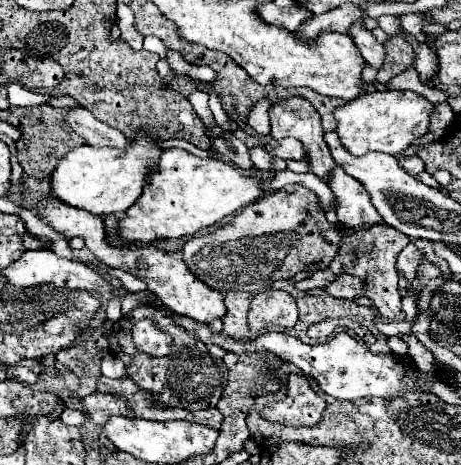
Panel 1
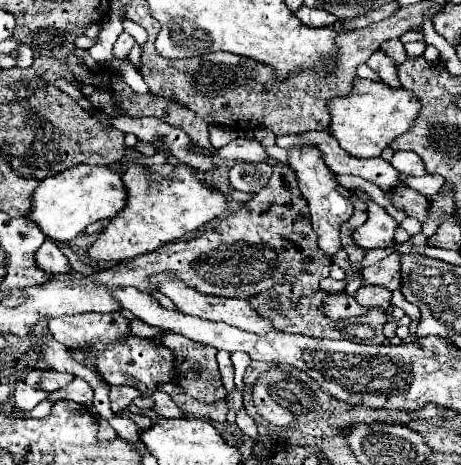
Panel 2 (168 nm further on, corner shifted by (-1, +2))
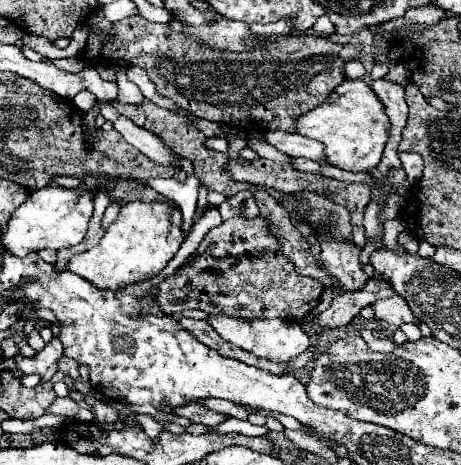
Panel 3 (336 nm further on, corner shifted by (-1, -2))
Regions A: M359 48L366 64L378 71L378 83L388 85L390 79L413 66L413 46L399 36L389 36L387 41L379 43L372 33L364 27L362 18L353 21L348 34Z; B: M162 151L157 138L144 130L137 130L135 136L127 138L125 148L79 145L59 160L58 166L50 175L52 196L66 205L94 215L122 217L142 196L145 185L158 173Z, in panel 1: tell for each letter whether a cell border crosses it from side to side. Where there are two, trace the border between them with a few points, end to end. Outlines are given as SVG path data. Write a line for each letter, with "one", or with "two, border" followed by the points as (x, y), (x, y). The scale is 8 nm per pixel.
A: two, border (383, 43), (384, 58), (381, 65), (376, 69)
B: one

